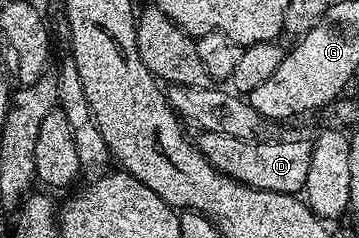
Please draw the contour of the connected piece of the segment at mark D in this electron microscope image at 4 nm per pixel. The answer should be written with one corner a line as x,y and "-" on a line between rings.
199,132
197,143
199,149
209,158
209,162
217,171
232,176
237,182
248,184
250,188
273,190
299,194
307,187
309,162
313,144
308,140
271,140
259,138
242,140
229,138
229,134
213,134

